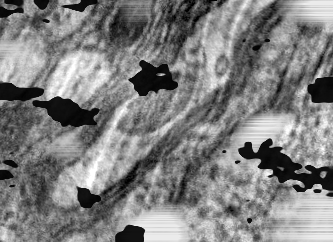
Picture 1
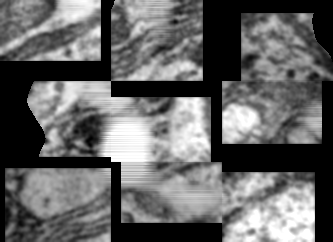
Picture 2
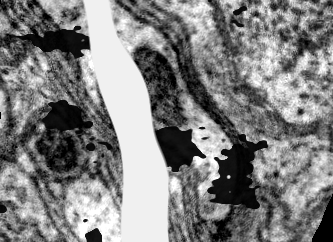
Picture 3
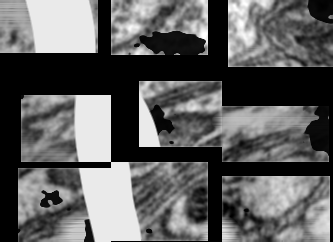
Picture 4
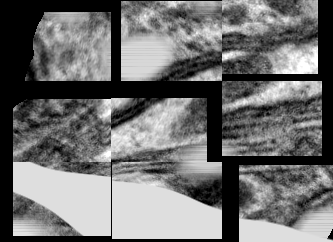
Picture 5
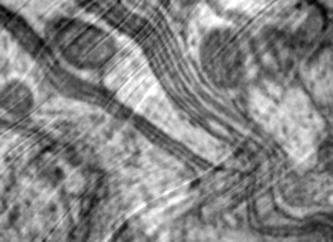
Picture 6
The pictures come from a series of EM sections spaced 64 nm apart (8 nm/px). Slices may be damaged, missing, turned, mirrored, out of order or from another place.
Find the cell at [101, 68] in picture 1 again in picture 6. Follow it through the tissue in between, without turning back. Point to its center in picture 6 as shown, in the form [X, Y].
[289, 118]

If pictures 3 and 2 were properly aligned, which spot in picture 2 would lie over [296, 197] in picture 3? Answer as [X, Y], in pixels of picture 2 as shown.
[181, 126]

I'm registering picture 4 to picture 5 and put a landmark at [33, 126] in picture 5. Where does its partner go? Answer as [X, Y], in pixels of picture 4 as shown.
[297, 4]

